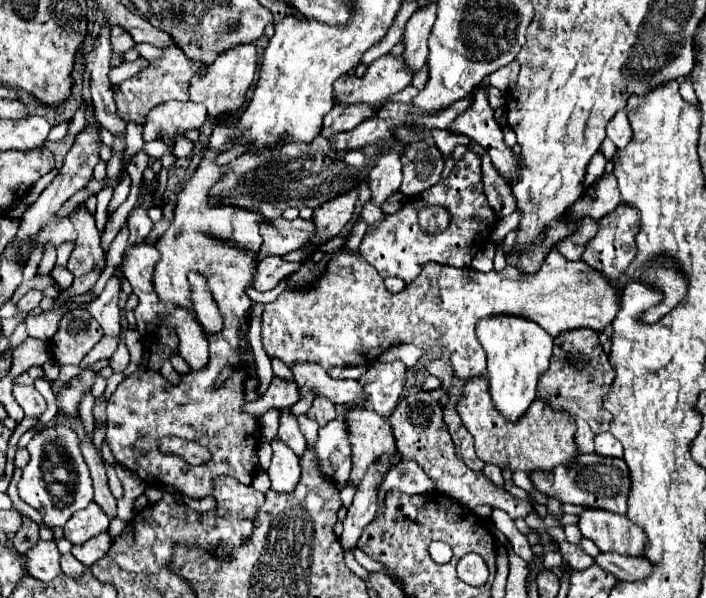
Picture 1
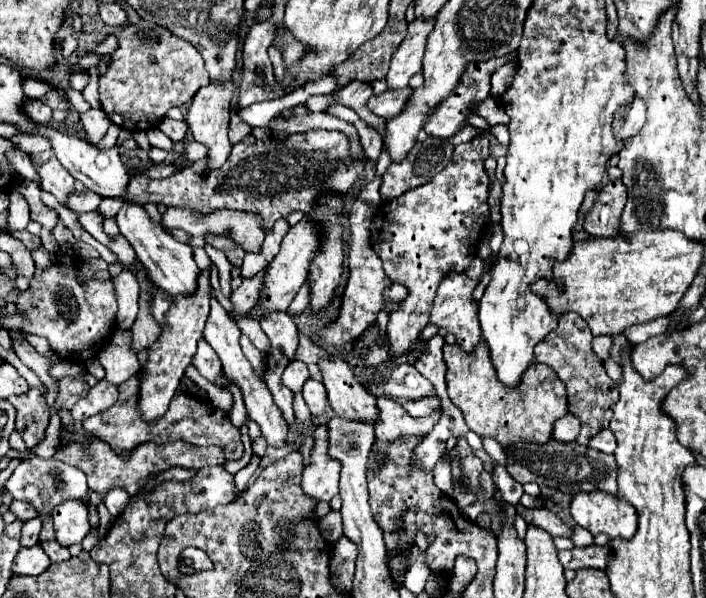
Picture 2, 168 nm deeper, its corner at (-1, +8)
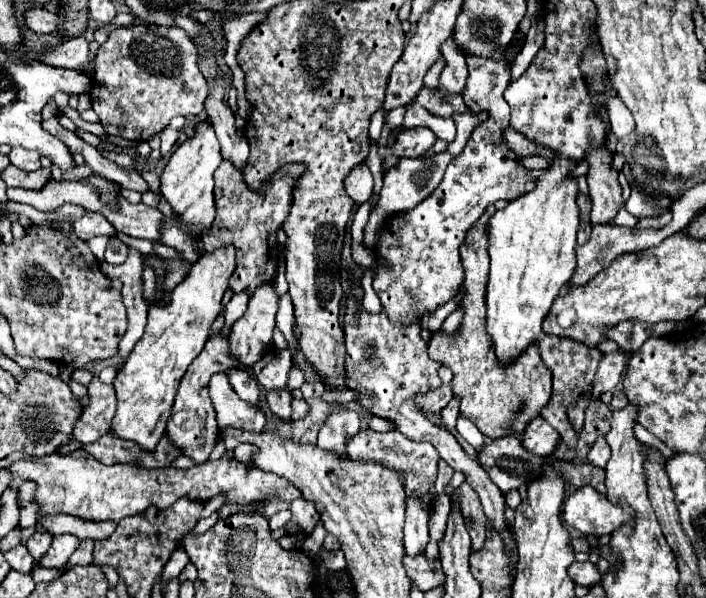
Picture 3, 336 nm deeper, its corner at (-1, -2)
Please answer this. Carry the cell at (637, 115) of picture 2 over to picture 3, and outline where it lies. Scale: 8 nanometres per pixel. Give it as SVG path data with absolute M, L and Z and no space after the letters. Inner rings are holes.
M620 98L610 100L608 120L610 120L610 130L616 138L626 138L636 128L634 126L636 120L632 118L632 112L628 110L628 106L624 106L624 102L620 102Z

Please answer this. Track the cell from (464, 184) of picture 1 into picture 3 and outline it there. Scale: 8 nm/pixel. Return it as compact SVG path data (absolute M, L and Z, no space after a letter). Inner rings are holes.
M498 50L490 58L466 56L470 76L462 98L470 112L488 110L490 116L476 126L462 154L448 164L440 186L416 208L388 218L380 232L376 244L380 268L376 270L374 292L380 296L384 312L396 326L420 322L426 314L458 294L458 288L464 282L460 246L464 244L468 230L490 204L518 198L534 186L534 176L520 168L516 154L510 152L502 140L502 130L510 122L510 108L504 100L504 90L510 82L510 66L504 62L504 52L506 50Z

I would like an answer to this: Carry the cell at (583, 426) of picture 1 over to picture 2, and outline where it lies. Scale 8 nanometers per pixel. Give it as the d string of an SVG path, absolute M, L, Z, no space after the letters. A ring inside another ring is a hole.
M566 414L562 416L560 420L554 422L554 428L552 428L552 440L558 440L558 442L572 442L576 440L580 432L580 420L572 414Z

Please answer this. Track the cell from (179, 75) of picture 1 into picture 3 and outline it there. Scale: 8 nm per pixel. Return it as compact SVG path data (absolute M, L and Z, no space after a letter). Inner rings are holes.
M154 24L118 26L98 48L92 76L92 108L108 134L142 142L160 134L174 116L198 116L208 84L198 68L198 52L188 32Z

